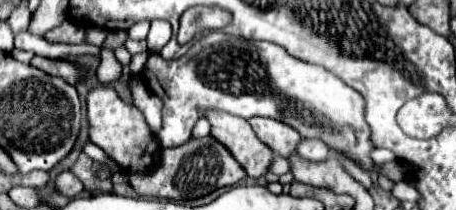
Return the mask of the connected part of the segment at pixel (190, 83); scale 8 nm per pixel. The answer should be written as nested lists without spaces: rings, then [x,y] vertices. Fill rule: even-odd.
[[[221,31],[197,39],[191,49],[175,61],[151,55],[143,77],[147,87],[163,99],[163,127],[157,133],[161,149],[179,147],[191,139],[191,131],[205,111],[225,111],[235,117],[271,117],[299,131],[301,137],[321,139],[329,149],[341,151],[357,161],[365,171],[375,169],[371,151],[371,131],[363,119],[363,97],[339,81],[331,71],[315,67],[285,51],[281,65],[281,47],[269,41],[247,41]]]

